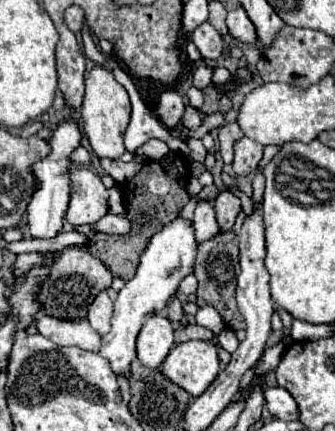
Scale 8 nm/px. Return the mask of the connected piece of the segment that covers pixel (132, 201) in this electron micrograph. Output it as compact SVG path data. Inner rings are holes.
M184 173L182 177L178 177L176 183L174 183L174 187L172 187L172 191L170 191L170 195L166 195L166 197L162 197L162 199L158 199L158 197L150 195L148 191L144 191L144 185L140 185L140 175L136 175L134 179L122 183L120 191L122 191L122 195L124 195L124 199L126 199L126 217L128 217L132 229L130 229L130 233L126 233L126 235L96 233L96 235L88 241L88 251L90 251L94 257L102 259L102 261L106 263L106 267L108 267L114 275L122 277L124 281L132 279L134 273L136 273L136 267L138 267L138 259L140 259L142 251L146 249L150 237L152 237L158 229L162 229L162 225L170 223L170 221L182 211L182 207L188 203L190 197L188 197L188 193L184 191L186 179L188 179L186 173Z

